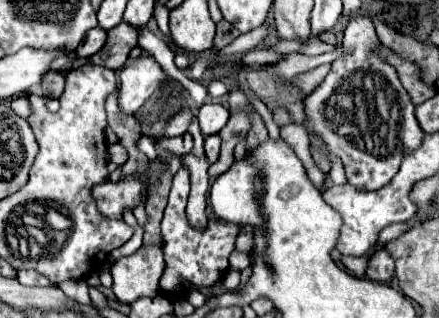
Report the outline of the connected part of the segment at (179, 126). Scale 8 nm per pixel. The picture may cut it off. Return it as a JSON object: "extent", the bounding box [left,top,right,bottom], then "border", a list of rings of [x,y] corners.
{"extent":[164,107,194,136],"border":[[[183,107],[179,112],[177,112],[171,120],[166,124],[166,130],[164,134],[166,136],[182,136],[188,128],[188,122],[192,120],[194,112],[190,108]]]}

